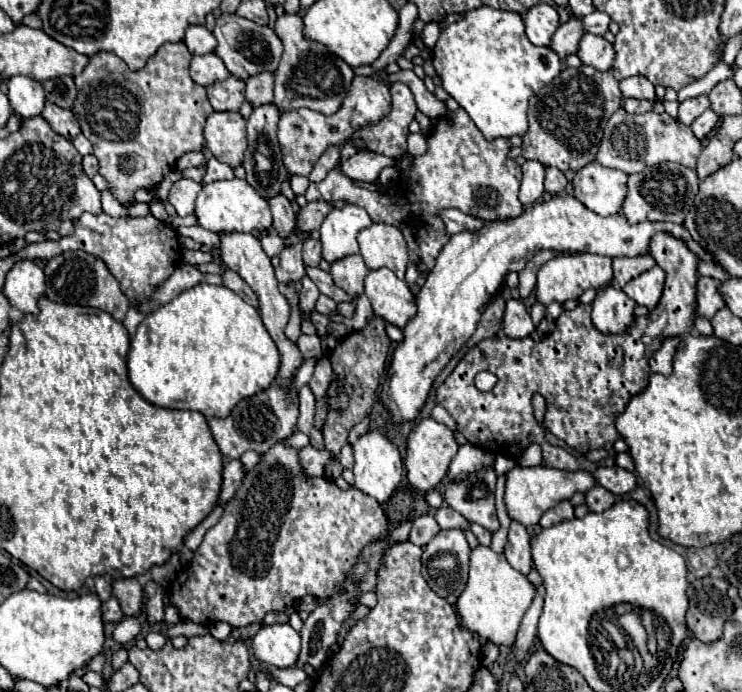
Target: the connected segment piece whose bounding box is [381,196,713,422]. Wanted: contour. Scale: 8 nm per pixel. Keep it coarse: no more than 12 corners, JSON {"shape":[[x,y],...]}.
{"shape":[[573,196],[459,232],[403,328],[381,400],[413,420],[485,306],[543,248],[647,254],[671,222],[627,224]]}

